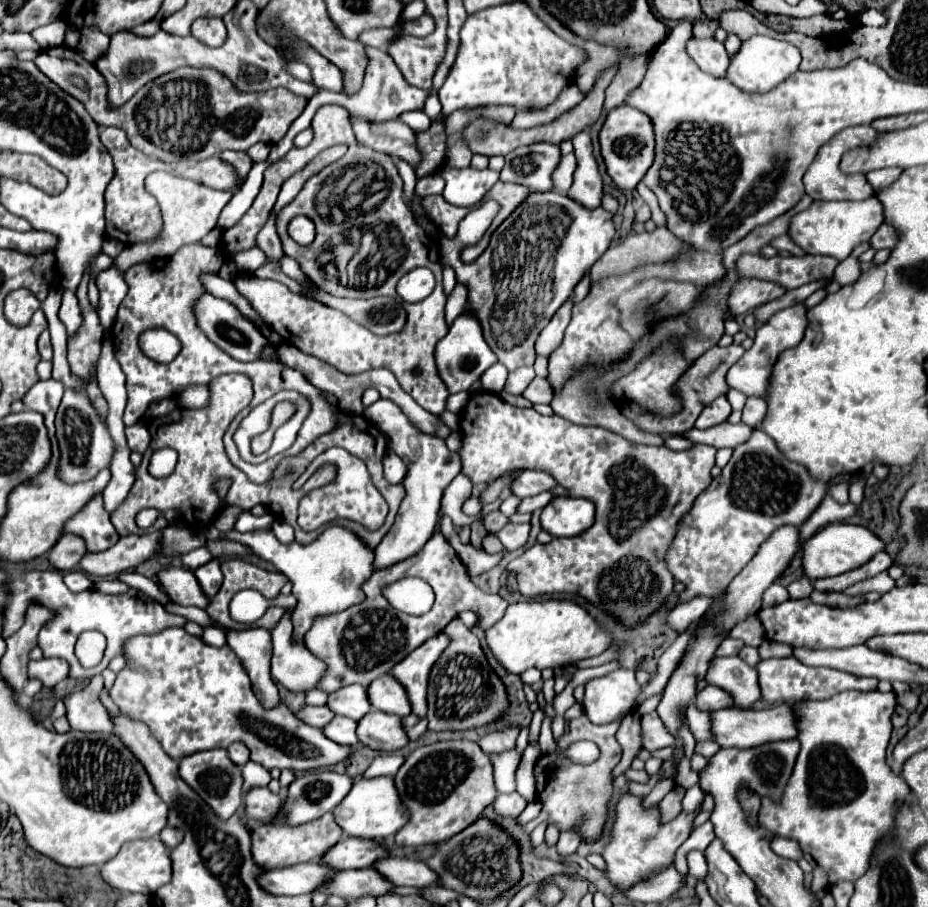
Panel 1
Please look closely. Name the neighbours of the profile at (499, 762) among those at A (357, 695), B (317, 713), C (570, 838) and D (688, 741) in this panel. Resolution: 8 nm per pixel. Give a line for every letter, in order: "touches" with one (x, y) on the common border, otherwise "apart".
A: apart
B: apart
C: apart
D: apart

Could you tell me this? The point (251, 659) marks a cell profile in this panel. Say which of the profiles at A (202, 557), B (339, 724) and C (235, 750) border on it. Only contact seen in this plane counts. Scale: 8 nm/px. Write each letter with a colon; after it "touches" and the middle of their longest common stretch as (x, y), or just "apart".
A: apart
B: apart
C: apart

